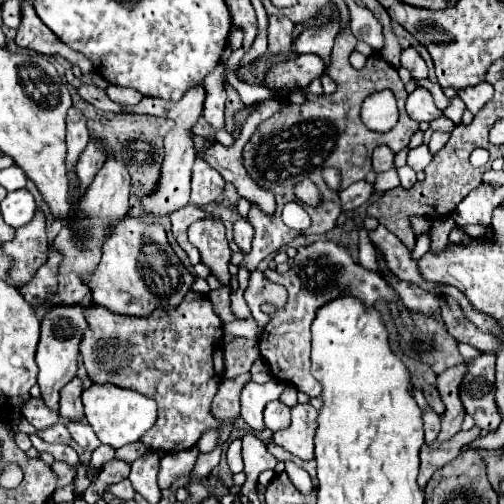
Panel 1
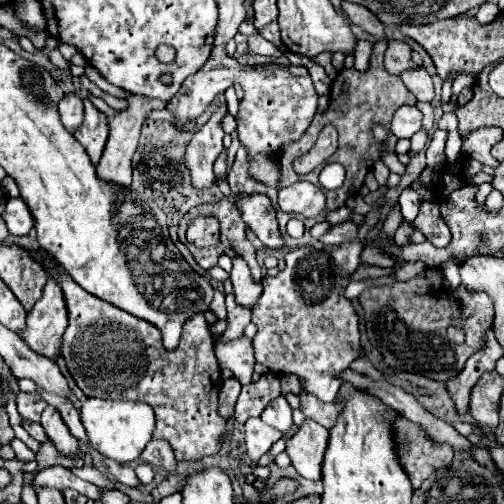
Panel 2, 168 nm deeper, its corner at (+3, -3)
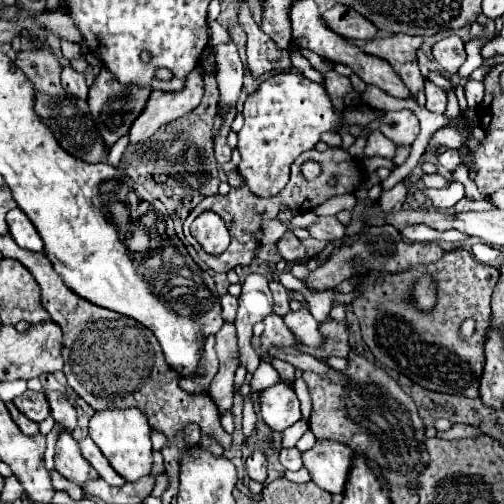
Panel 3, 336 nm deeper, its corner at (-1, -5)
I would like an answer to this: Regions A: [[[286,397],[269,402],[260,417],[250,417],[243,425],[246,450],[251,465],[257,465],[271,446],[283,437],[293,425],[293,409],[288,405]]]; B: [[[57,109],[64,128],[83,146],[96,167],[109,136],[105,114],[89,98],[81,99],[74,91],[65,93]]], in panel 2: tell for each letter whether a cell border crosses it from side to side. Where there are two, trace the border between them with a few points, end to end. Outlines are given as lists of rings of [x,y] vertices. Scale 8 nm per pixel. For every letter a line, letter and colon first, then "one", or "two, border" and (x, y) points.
A: two, border (258, 417), (271, 427), (283, 433)
B: two, border (83, 99), (83, 121), (73, 135)

